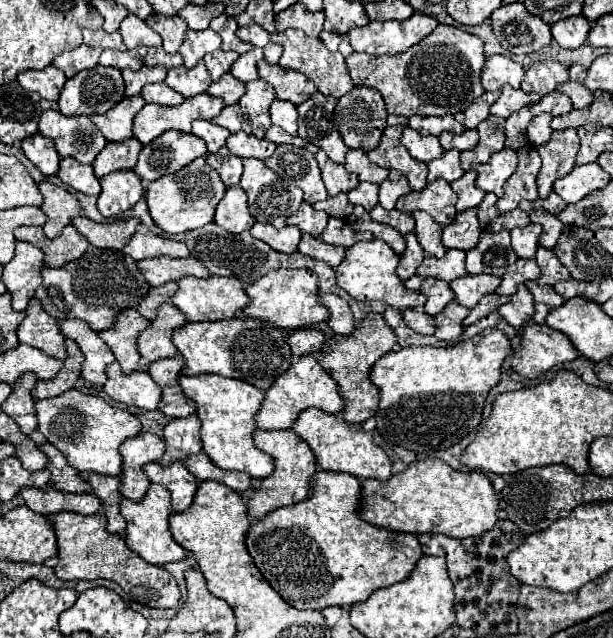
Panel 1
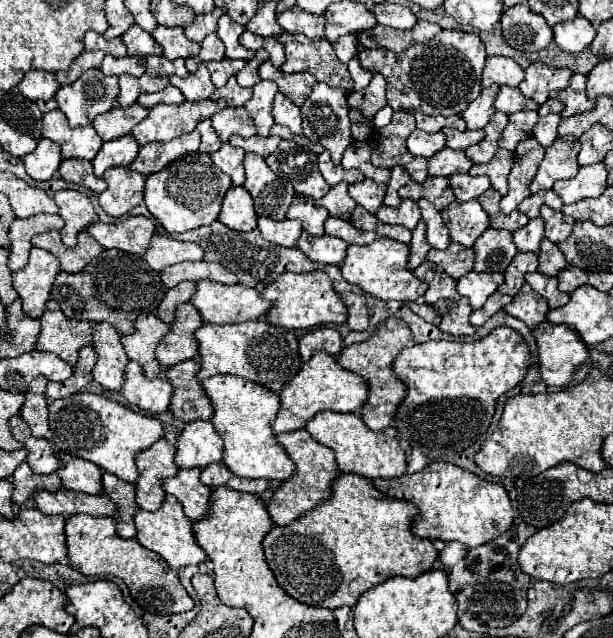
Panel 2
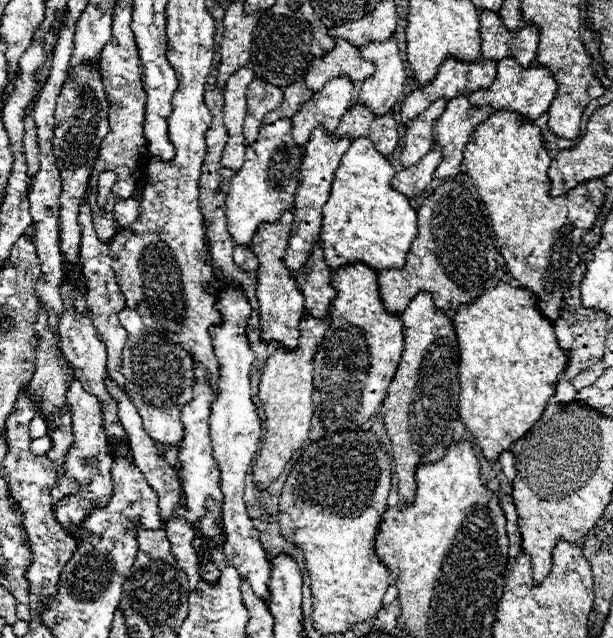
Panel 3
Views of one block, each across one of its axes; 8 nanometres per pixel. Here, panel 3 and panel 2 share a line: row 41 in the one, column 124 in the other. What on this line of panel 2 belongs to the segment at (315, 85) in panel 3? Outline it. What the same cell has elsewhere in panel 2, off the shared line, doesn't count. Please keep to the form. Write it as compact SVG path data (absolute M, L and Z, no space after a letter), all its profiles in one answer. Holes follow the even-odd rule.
M156 314L138 316L136 332L122 338L126 354L130 360L138 360L144 370L148 370L150 378L160 376L160 362L156 358L156 348L162 338L170 332L170 324L162 322Z

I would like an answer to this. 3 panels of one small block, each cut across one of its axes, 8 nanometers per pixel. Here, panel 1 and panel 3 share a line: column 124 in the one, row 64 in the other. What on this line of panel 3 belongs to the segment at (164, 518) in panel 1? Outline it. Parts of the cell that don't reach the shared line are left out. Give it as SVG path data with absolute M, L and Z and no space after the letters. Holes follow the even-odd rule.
M504 58L504 60L498 62L498 72L496 72L492 86L468 94L468 100L470 100L472 106L490 104L494 110L516 110L530 120L538 120L540 114L550 108L554 96L556 96L554 74L548 72L542 64L522 68L516 62L516 58Z

